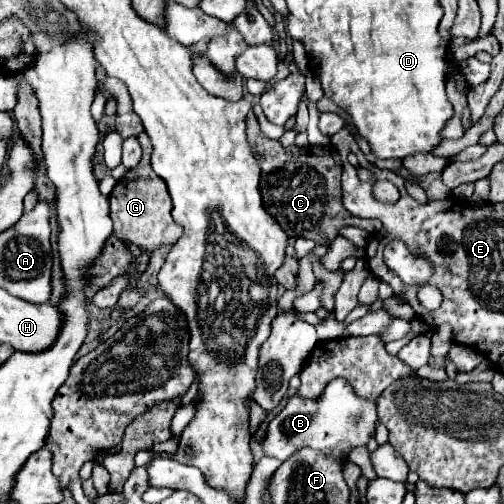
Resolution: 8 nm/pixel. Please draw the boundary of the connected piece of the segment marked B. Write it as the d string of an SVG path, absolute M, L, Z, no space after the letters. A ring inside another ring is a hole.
M336 377L326 385L326 389L316 401L304 399L300 395L290 397L280 415L274 417L274 421L270 421L268 435L262 441L262 449L266 455L274 455L283 462L302 447L310 447L346 465L350 451L368 445L368 441L374 437L376 419L376 401L358 397L346 379Z

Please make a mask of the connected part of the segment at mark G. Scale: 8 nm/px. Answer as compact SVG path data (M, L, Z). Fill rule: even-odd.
M146 133L138 135L138 141L142 145L142 161L136 169L130 169L124 179L116 183L116 187L110 193L110 217L114 221L114 233L122 241L130 241L138 245L140 249L148 249L150 253L160 245L176 243L182 235L182 227L172 219L172 199L168 193L168 187L150 167L150 153L152 145Z

